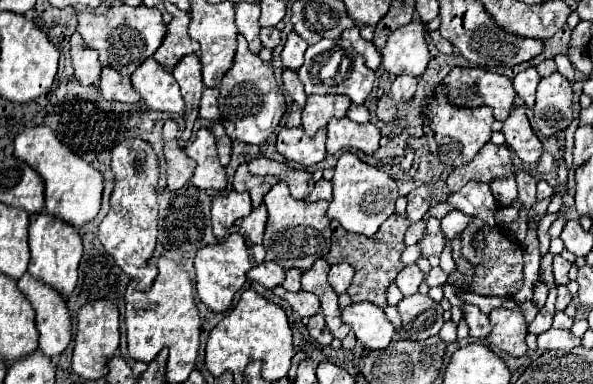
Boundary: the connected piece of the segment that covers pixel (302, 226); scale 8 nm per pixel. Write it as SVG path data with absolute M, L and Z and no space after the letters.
M280 181L266 193L264 205L268 209L268 225L262 241L262 245L266 247L266 261L274 261L284 269L294 267L300 271L308 271L318 257L326 257L326 253L330 251L332 235L330 219L326 217L328 201L296 201L290 195L288 185Z

